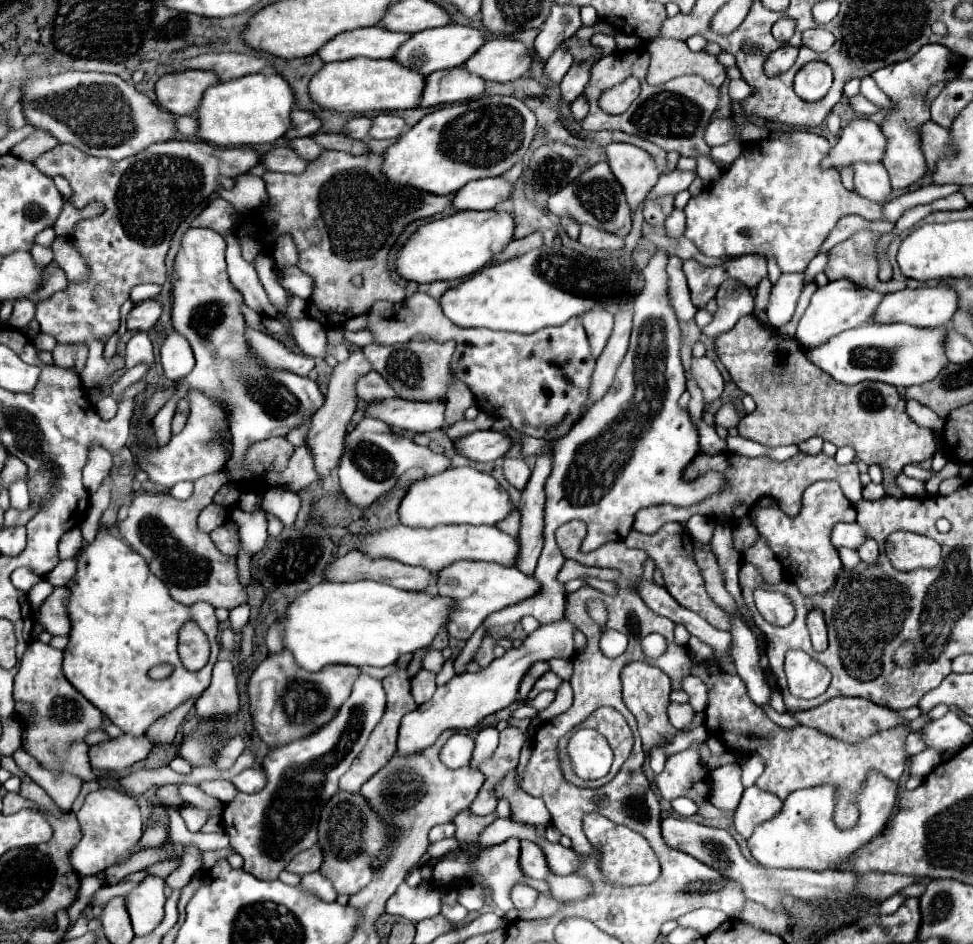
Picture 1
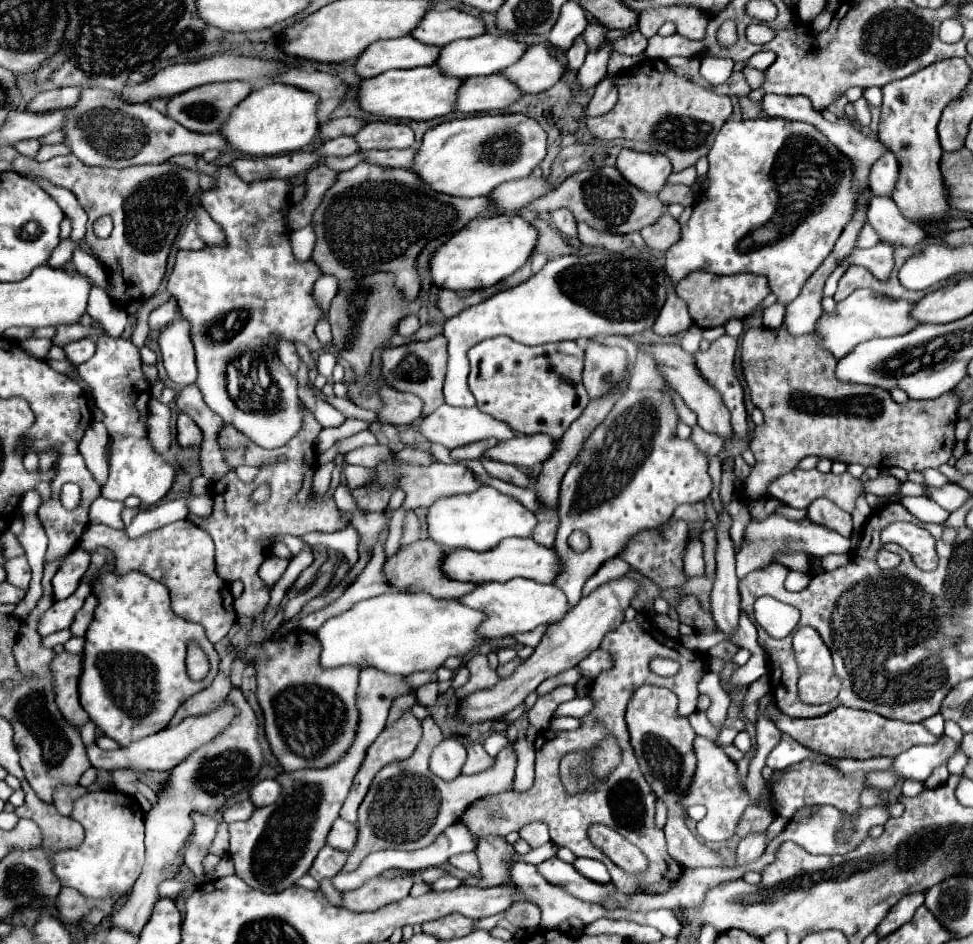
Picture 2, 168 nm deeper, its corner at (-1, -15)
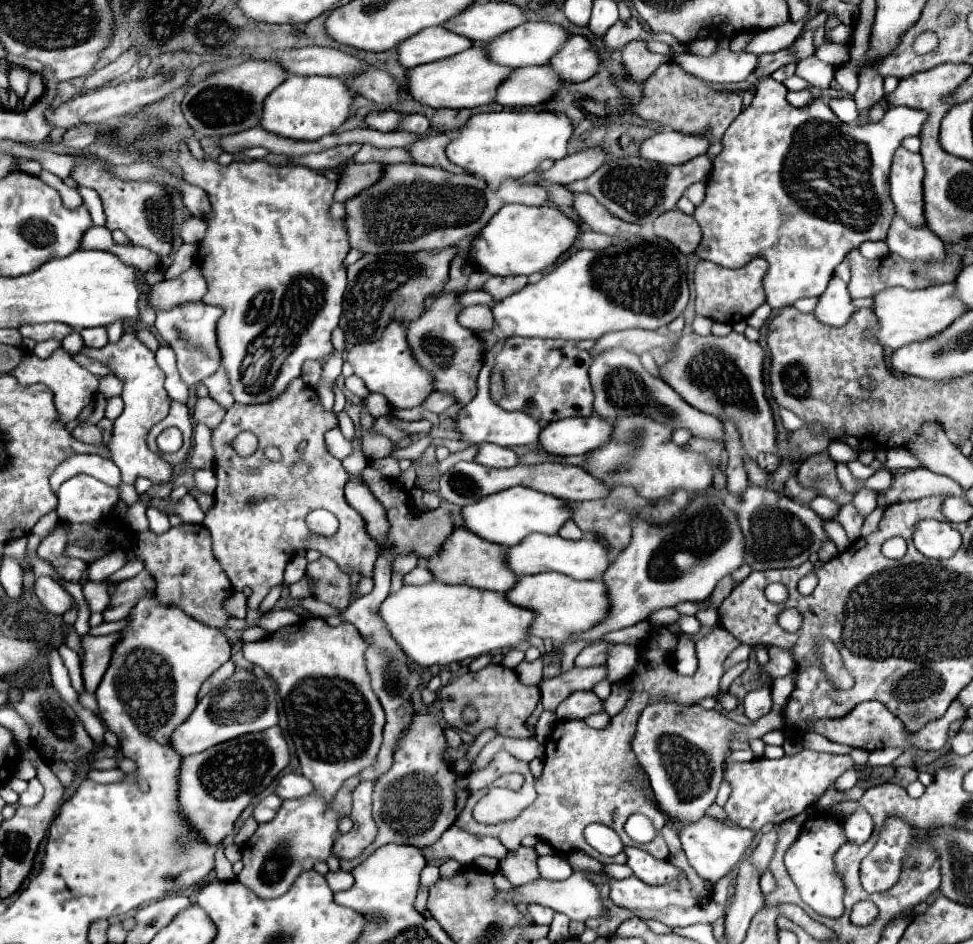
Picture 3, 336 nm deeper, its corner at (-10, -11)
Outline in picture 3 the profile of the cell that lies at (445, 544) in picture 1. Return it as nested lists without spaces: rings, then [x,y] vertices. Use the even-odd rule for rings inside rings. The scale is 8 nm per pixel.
[[[532,534],[528,536],[528,540],[522,540],[518,546],[508,548],[508,564],[520,576],[554,570],[572,576],[576,580],[594,580],[596,576],[602,576],[610,566],[610,550],[598,540],[588,540],[588,538],[564,540],[560,536]]]

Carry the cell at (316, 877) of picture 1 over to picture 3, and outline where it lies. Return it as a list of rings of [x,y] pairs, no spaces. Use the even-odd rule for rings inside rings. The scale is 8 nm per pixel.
[[[458,826],[448,828],[440,840],[428,848],[424,848],[428,860],[456,860],[460,864],[472,864],[478,856],[492,856],[502,860],[508,850],[506,846],[492,836],[472,836]]]

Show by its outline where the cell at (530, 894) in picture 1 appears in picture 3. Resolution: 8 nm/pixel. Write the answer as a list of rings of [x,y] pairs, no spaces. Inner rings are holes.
[[[530,904],[528,906],[528,916],[534,924],[550,924],[554,912],[552,912],[552,908],[544,908],[540,904]]]

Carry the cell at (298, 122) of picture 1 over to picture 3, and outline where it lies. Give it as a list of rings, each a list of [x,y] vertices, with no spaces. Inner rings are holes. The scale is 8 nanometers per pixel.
[[[374,110],[366,116],[366,126],[380,130],[380,132],[392,132],[398,128],[402,118],[404,114],[394,112],[394,110]]]

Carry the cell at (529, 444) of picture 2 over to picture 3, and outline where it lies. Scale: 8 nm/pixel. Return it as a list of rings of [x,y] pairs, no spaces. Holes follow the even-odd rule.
[[[598,416],[564,418],[548,424],[540,434],[540,446],[558,456],[588,454],[594,446],[604,446],[614,434],[614,424]]]

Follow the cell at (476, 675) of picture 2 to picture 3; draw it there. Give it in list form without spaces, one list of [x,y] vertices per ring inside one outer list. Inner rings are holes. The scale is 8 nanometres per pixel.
[[[488,664],[480,672],[466,672],[464,676],[458,676],[448,686],[440,688],[440,698],[442,698],[442,716],[452,728],[460,728],[472,736],[480,736],[486,728],[494,728],[500,736],[534,738],[534,734],[526,726],[526,720],[530,718],[540,700],[540,690],[538,686],[522,684],[516,672],[502,664]],[[468,704],[472,704],[478,710],[476,724],[466,724],[462,720],[462,710]]]

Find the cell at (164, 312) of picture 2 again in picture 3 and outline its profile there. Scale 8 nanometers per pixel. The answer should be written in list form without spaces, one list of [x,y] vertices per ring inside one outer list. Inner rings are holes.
[[[192,264],[178,278],[164,280],[156,288],[152,288],[152,300],[160,308],[172,308],[184,302],[202,300],[204,292],[208,292],[208,286],[204,276],[200,276],[200,266]]]

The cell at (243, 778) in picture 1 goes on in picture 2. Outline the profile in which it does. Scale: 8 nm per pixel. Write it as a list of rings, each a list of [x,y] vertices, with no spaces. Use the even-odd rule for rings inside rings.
[[[259,780],[249,788],[249,798],[251,802],[261,808],[261,806],[269,806],[279,798],[281,786],[275,784],[275,780]]]

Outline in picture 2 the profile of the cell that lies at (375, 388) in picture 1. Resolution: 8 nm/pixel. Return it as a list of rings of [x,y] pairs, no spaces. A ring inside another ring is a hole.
[[[381,386],[377,390],[377,396],[383,400],[383,408],[377,410],[377,418],[381,424],[401,426],[401,424],[411,424],[421,416],[423,402],[413,394],[405,394],[389,386]]]

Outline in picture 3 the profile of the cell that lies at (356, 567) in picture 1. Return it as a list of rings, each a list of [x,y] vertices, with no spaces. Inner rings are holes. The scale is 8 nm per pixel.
[[[464,528],[456,530],[444,542],[444,548],[426,562],[426,566],[432,570],[432,574],[440,582],[468,584],[468,586],[476,586],[476,588],[492,590],[492,592],[508,592],[518,582],[518,574],[512,572],[512,568],[508,568],[504,546],[492,544],[492,542],[488,542]]]

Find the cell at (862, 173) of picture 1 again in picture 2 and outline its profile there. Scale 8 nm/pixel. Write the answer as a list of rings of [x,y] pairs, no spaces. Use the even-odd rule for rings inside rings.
[[[871,196],[867,220],[877,230],[881,242],[887,244],[899,242],[901,246],[915,246],[925,238],[923,228],[901,216],[893,198],[889,196]]]

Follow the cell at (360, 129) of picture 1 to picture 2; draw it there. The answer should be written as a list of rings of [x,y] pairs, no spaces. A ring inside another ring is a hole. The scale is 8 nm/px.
[[[341,136],[329,142],[323,142],[319,148],[321,156],[349,156],[355,154],[359,150],[359,146],[355,144],[353,136]]]

